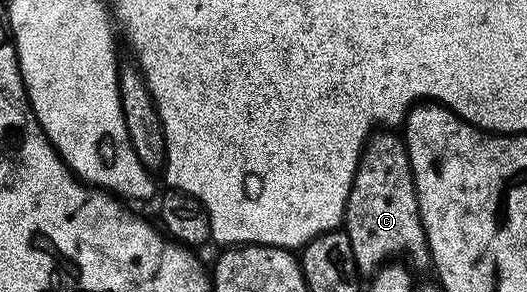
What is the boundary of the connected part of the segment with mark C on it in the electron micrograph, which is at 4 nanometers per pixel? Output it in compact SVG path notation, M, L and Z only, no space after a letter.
M380 130L367 139L361 154L361 164L355 171L343 207L342 226L350 243L356 272L360 276L374 276L388 259L399 257L405 251L417 268L430 268L431 251L420 221L419 199L415 195L414 175L406 144L390 130Z

